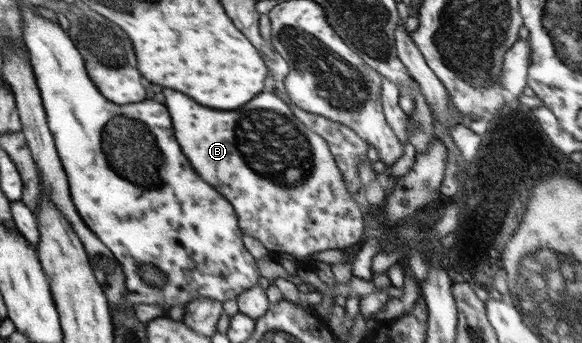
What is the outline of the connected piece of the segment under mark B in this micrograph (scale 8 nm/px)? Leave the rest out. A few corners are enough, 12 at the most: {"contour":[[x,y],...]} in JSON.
{"contour":[[281,98],[205,108],[175,138],[243,234],[299,261],[361,240],[327,142]]}

